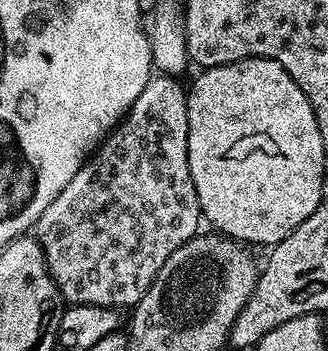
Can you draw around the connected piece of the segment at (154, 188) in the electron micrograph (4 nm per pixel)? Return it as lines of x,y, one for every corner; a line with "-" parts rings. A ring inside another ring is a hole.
153,74
124,119
66,182
66,190
42,210
34,225
48,273
69,305
131,309
144,297
166,258
201,231
202,213
188,162
188,94
180,83
177,77

